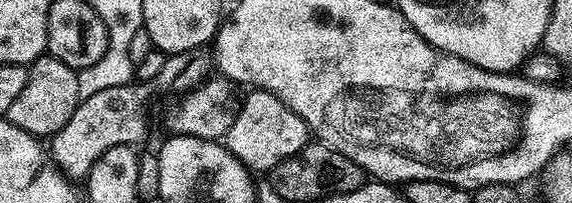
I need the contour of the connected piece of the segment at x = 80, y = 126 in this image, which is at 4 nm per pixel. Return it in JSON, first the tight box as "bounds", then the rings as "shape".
{"bounds":[51,85,150,181],"shape":[[[130,85],[115,89],[102,89],[78,103],[71,121],[63,125],[52,137],[51,159],[58,171],[69,181],[84,181],[91,173],[91,165],[115,145],[137,145],[145,135],[145,98],[150,89],[145,85]]]}

